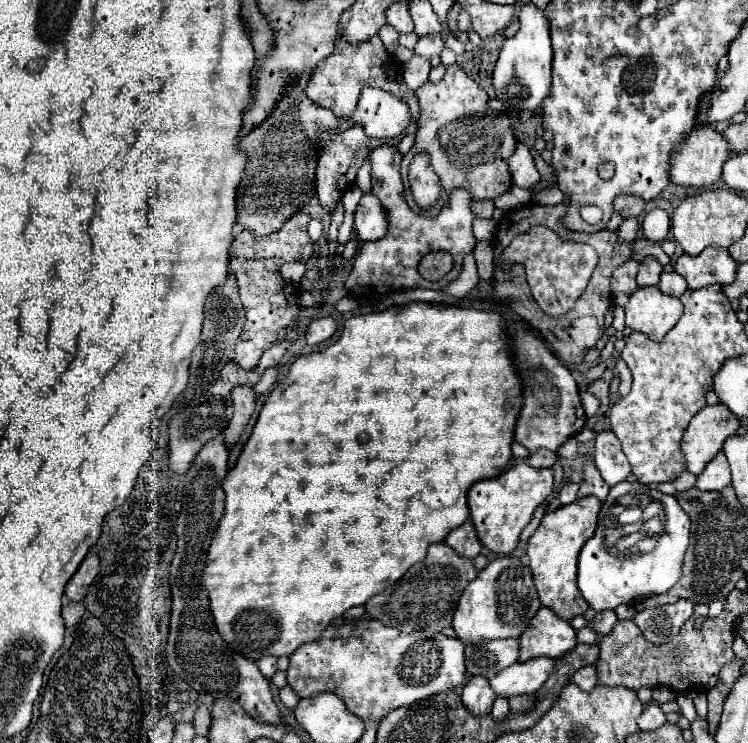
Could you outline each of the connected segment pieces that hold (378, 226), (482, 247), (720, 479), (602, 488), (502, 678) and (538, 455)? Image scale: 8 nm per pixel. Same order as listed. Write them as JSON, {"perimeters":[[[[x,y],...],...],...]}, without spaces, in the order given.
{"perimeters":[[[[365,194],[355,210],[355,230],[357,238],[367,240],[379,240],[387,234],[389,226],[389,214],[385,214],[383,204],[375,194]]],[[[477,242],[475,246],[475,260],[477,260],[477,268],[479,268],[479,278],[483,280],[491,280],[493,278],[493,244],[491,242]]],[[[719,452],[707,466],[705,470],[697,476],[697,488],[707,490],[707,492],[717,492],[723,490],[725,486],[731,484],[731,474],[729,474],[729,462],[723,452]]],[[[587,458],[583,464],[583,482],[579,484],[579,498],[583,496],[597,496],[599,500],[605,500],[609,494],[609,484],[601,478],[593,458]]],[[[533,658],[529,662],[515,662],[513,666],[505,668],[497,678],[491,678],[491,688],[503,696],[515,696],[515,694],[533,694],[537,692],[543,682],[553,672],[555,660],[551,658]]],[[[537,450],[531,452],[527,458],[527,464],[533,468],[551,468],[553,462],[555,462],[555,452],[551,450]]]]}

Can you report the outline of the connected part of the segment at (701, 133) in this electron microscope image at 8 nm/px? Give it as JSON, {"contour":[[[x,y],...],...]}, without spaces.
{"contour":[[[699,124],[683,138],[681,148],[673,150],[671,162],[669,162],[669,178],[673,184],[707,188],[721,178],[721,166],[729,156],[731,156],[731,152],[727,148],[723,136],[717,130],[713,130],[709,124]]]}

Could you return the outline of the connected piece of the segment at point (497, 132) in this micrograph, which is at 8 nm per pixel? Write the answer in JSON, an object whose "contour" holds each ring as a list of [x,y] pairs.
{"contour":[[[457,64],[447,66],[447,74],[439,84],[427,82],[417,92],[419,98],[419,130],[415,146],[401,162],[401,174],[407,174],[409,162],[419,152],[431,154],[431,166],[441,178],[441,186],[449,196],[453,190],[465,190],[473,200],[495,200],[505,194],[513,182],[509,174],[509,158],[517,146],[511,120],[489,108],[489,96],[481,90]]]}

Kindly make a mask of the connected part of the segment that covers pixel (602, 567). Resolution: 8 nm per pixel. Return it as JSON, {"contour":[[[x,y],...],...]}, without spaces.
{"contour":[[[619,482],[617,486],[621,488],[619,498],[613,504],[607,504],[607,500],[603,502],[603,506],[609,506],[609,514],[599,514],[599,524],[597,524],[599,528],[595,530],[595,536],[585,542],[585,546],[581,548],[581,554],[579,554],[577,586],[579,586],[581,596],[587,600],[587,604],[595,612],[617,608],[619,604],[629,604],[635,598],[649,596],[649,594],[661,594],[661,592],[673,588],[681,576],[683,554],[689,544],[689,526],[691,526],[689,516],[681,510],[681,506],[677,504],[677,500],[673,496],[663,494],[663,496],[657,496],[657,500],[661,500],[661,506],[665,506],[665,534],[661,534],[657,538],[655,550],[647,552],[647,554],[635,552],[631,548],[617,550],[617,542],[613,542],[605,534],[615,526],[611,508],[615,504],[619,504],[619,500],[623,496],[627,496],[627,482]]]}

